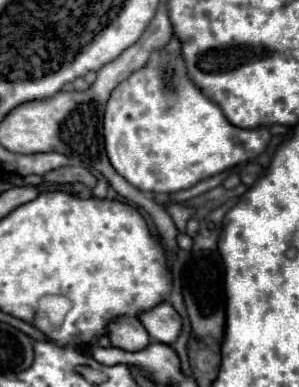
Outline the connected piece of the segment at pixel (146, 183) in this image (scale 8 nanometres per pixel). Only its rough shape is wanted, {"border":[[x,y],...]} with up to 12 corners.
{"border":[[152,53],[103,119],[116,173],[176,193],[258,157],[240,129]]}

